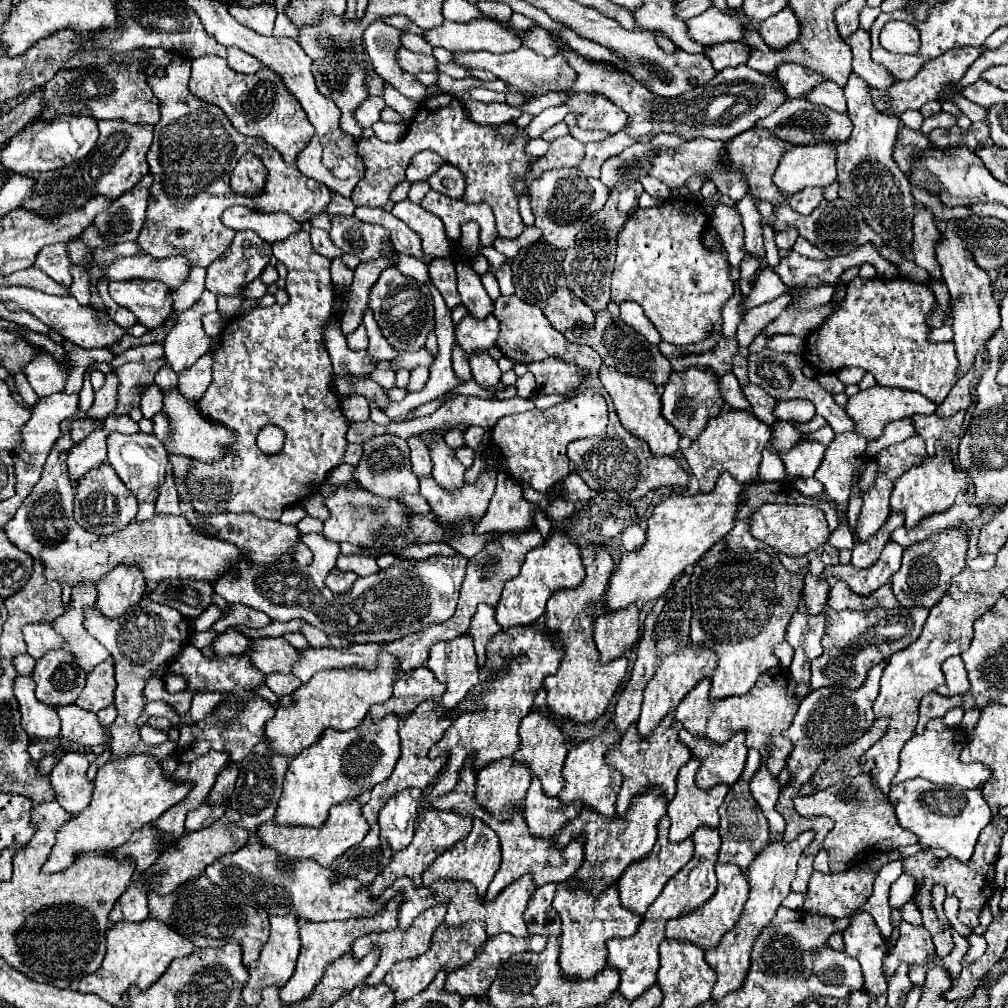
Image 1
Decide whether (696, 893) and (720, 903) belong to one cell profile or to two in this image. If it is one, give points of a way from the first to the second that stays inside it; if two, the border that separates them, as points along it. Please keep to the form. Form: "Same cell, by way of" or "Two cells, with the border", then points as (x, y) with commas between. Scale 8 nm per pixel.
Two cells, with the border (681, 916), (696, 912), (703, 904), (707, 903), (707, 900), (710, 900), (715, 895), (718, 888), (715, 871)

